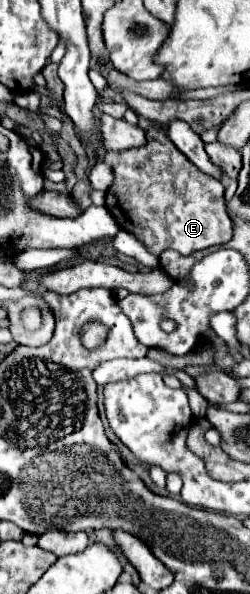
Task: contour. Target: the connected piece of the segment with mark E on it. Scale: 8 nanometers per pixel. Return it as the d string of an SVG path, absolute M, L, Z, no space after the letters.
M152 124L146 130L146 138L148 144L140 146L140 148L130 148L130 150L122 150L122 152L106 152L104 162L110 164L112 172L114 172L114 182L106 192L106 208L112 210L118 208L120 212L110 212L114 218L118 218L120 222L132 224L134 228L142 228L142 230L126 230L132 232L138 242L150 250L150 254L160 256L164 250L176 250L180 254L192 254L196 250L204 250L216 244L226 244L232 238L232 220L228 218L226 210L224 210L224 188L220 180L214 180L212 176L206 176L204 172L200 172L198 168L194 168L194 164L190 164L190 160L186 160L186 156L174 146L174 142L170 142L168 132L162 126Z

